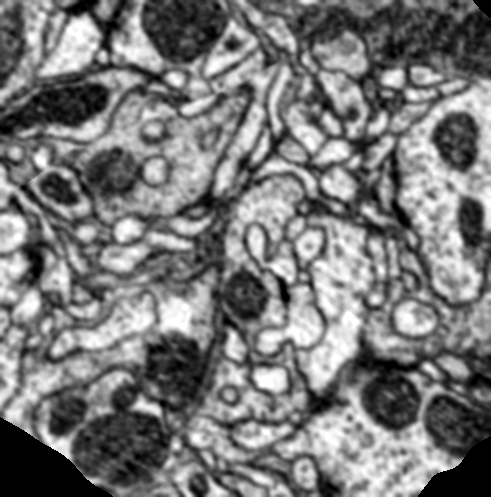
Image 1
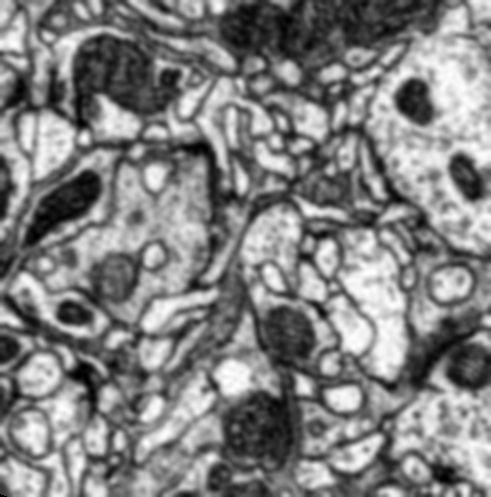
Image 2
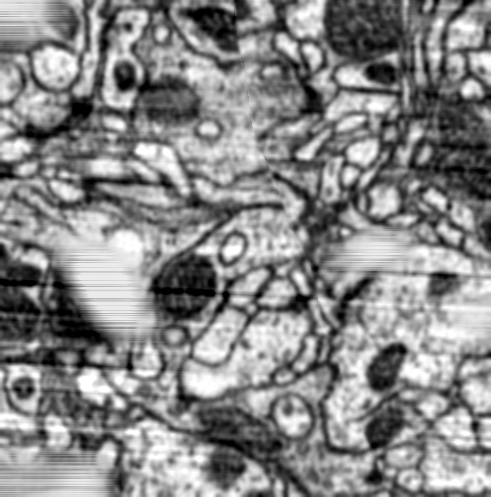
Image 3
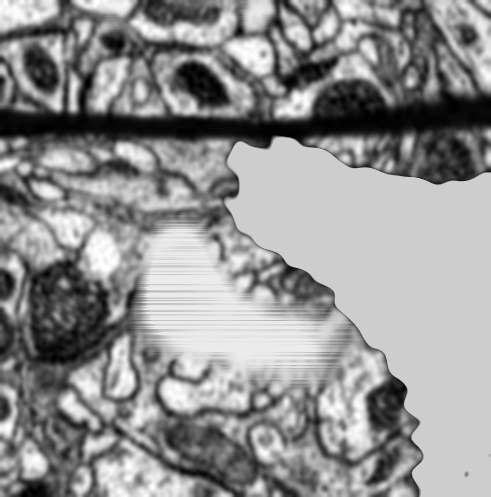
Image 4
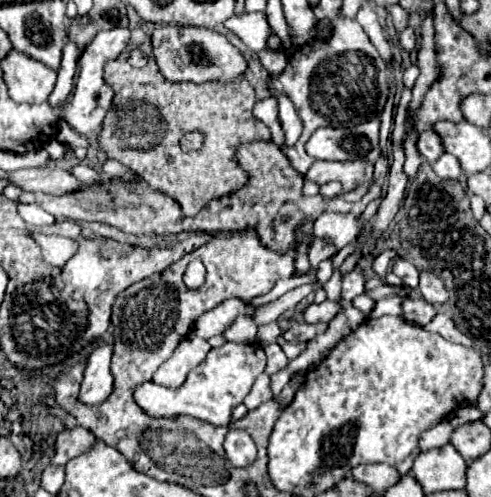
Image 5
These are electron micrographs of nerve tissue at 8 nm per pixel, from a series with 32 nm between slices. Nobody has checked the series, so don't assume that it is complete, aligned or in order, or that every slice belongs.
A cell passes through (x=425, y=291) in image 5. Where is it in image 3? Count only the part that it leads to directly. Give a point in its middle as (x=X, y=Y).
(x=461, y=216)

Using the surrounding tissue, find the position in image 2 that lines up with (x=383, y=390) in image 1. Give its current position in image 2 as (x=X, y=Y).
(x=454, y=359)

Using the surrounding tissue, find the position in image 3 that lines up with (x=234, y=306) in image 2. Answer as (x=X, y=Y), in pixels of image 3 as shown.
(x=192, y=225)

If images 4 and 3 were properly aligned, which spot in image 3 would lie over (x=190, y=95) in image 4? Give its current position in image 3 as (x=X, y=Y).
(x=210, y=36)

